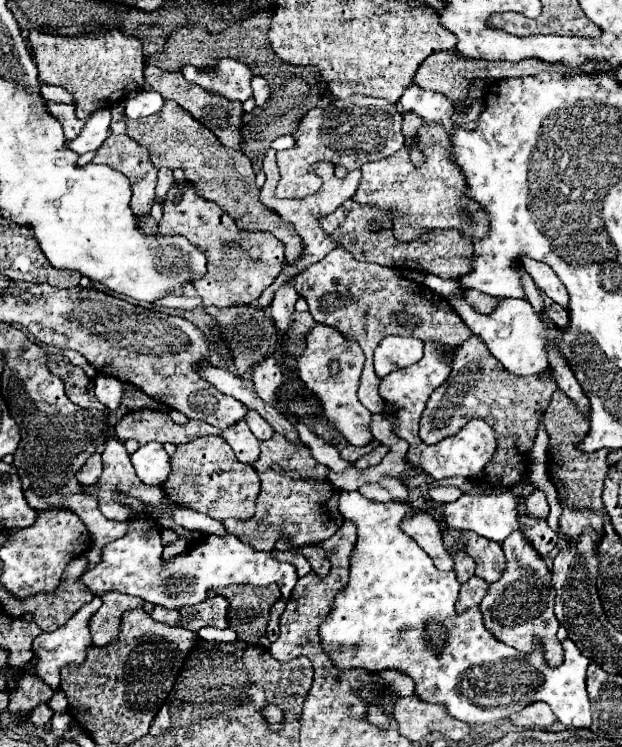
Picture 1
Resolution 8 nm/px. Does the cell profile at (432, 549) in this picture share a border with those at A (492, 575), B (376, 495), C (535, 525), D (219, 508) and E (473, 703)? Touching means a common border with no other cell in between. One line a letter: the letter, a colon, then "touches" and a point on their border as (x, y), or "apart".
A: touches (443, 542)
B: apart
C: apart
D: apart
E: touches (419, 545)

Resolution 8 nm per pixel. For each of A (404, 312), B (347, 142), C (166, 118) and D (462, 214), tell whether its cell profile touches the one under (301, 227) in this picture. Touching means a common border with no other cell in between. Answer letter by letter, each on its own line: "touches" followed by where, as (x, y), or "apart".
A: touches (315, 262)
B: touches (302, 197)
C: touches (285, 221)
D: touches (359, 182)

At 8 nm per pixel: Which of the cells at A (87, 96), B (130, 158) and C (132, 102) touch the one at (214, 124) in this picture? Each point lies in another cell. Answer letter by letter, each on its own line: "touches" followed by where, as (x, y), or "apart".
A: touches (143, 76)
B: apart
C: touches (155, 91)

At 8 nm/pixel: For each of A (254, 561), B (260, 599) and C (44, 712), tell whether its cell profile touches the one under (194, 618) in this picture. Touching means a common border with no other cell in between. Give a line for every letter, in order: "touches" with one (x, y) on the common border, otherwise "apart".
A: touches (196, 603)
B: touches (227, 606)
C: apart

